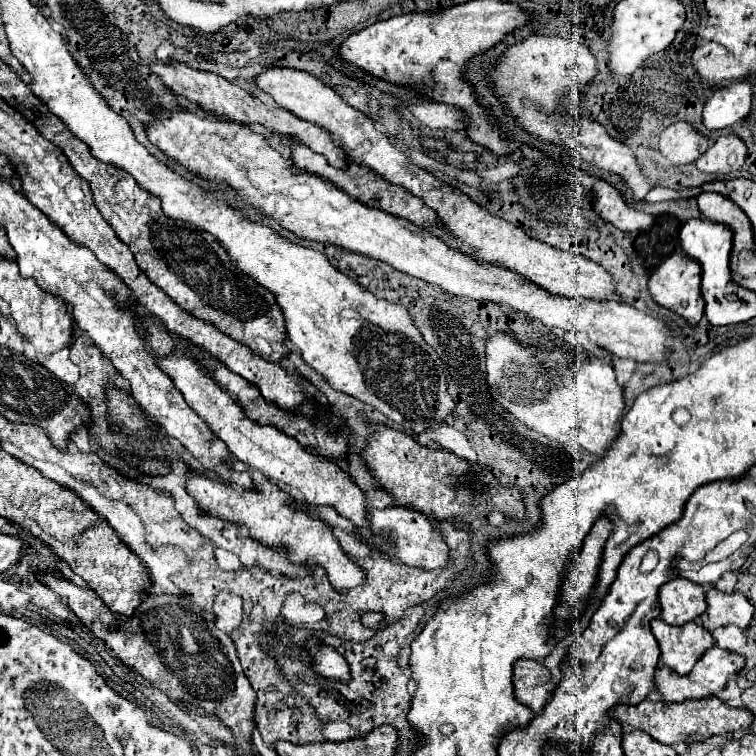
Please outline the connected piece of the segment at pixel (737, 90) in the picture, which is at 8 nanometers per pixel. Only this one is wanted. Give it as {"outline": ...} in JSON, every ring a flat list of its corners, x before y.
{"outline":[[738,80,712,94,712,98,704,106,702,122,708,130,722,130,746,118,750,106,752,106,752,86,746,80]]}

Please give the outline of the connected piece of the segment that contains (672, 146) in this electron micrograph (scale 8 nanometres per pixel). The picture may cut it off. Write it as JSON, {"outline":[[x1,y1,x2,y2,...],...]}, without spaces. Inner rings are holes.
{"outline":[[676,122,660,134,658,148,670,164,682,166,696,162,708,150,708,140,700,136,692,124]]}

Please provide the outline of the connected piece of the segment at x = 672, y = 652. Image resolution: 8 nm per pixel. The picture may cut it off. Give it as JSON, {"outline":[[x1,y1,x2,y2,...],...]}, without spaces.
{"outline":[[654,618,650,622,652,634,660,646,662,662,676,674,688,674,696,660,714,646,712,634,698,622,686,622,684,626,670,626,664,620]]}

